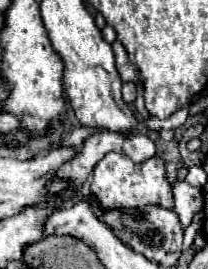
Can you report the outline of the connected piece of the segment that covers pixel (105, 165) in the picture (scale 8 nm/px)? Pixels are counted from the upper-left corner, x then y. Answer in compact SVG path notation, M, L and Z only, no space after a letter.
M107 153L93 169L91 193L107 209L113 209L113 207L143 209L149 203L157 203L165 209L173 209L171 185L165 179L165 165L159 157L151 157L145 163L135 163L135 161L129 161L129 157L121 153Z

